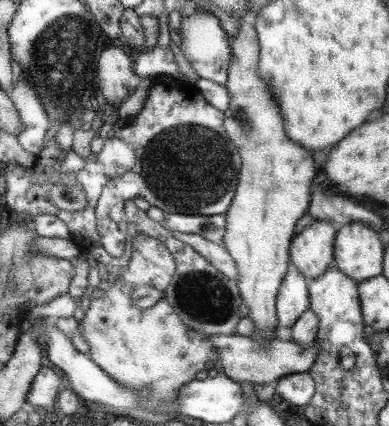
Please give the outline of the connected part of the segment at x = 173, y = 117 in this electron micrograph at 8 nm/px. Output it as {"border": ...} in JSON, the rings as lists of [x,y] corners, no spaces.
{"border":[[[165,76],[156,77],[155,81],[157,83],[150,87],[140,113],[126,117],[124,127],[115,127],[114,137],[134,151],[137,167],[105,183],[94,212],[101,247],[114,260],[124,251],[124,239],[127,233],[125,213],[128,202],[136,198],[143,199],[150,206],[160,209],[165,215],[170,213],[221,215],[228,210],[238,183],[241,159],[236,147],[224,132],[223,112],[206,103],[190,83],[178,82]]]}

